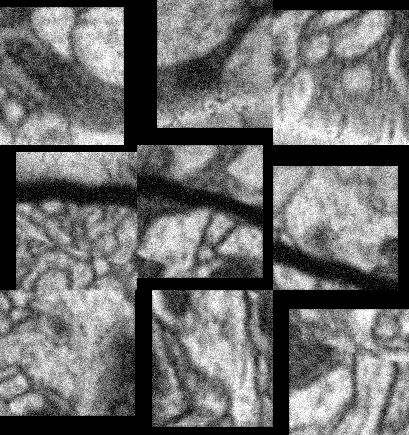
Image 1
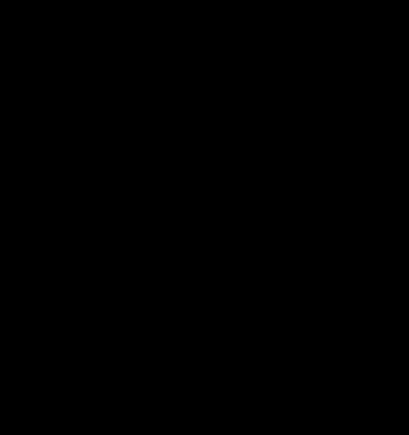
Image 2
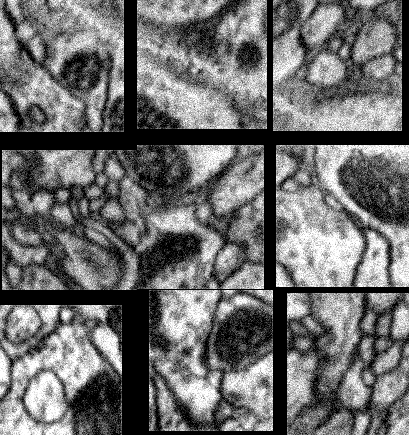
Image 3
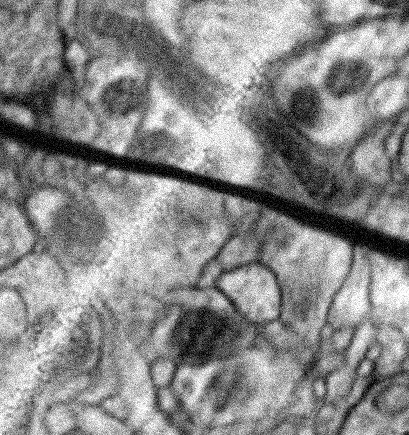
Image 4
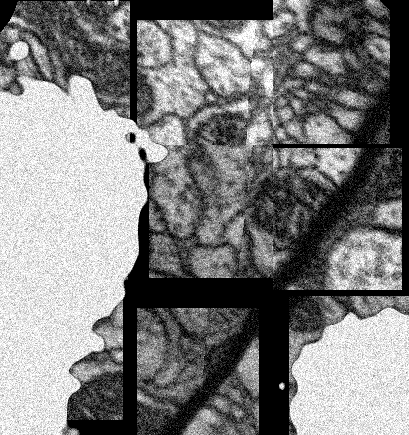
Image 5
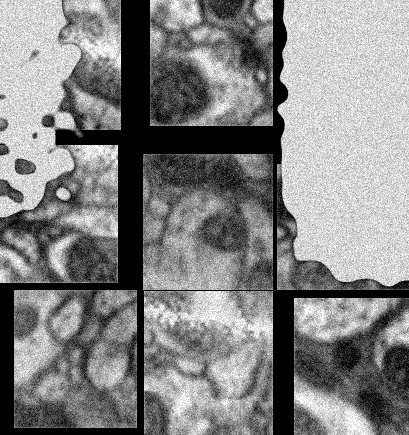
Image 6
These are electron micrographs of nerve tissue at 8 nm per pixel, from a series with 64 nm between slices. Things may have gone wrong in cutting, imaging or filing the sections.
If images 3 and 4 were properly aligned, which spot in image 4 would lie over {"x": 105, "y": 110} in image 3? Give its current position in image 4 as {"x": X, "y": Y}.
{"x": 131, "y": 140}

